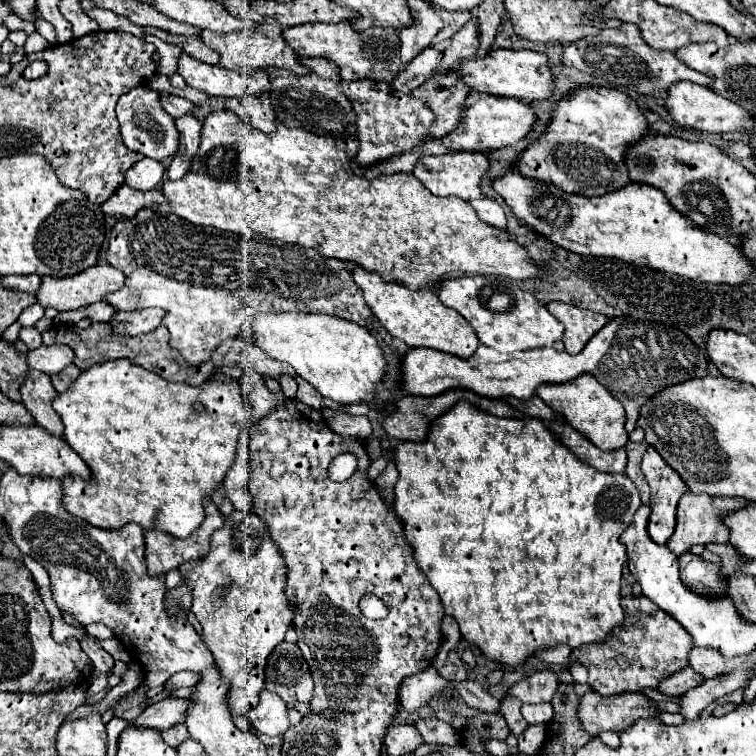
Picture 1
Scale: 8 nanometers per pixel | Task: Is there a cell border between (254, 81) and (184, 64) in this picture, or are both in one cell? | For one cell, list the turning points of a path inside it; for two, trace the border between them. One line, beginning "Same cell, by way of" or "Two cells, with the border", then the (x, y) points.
Same cell, by way of (236, 86), (222, 88), (200, 73)

